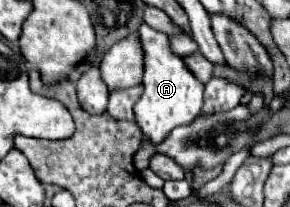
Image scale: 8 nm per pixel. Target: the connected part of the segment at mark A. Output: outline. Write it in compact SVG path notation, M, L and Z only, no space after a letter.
M149 25L139 27L139 39L145 55L145 75L143 75L143 95L135 105L135 119L143 135L153 143L161 143L171 129L191 123L201 113L203 107L203 83L191 75L183 57L171 51L169 37L151 29Z

